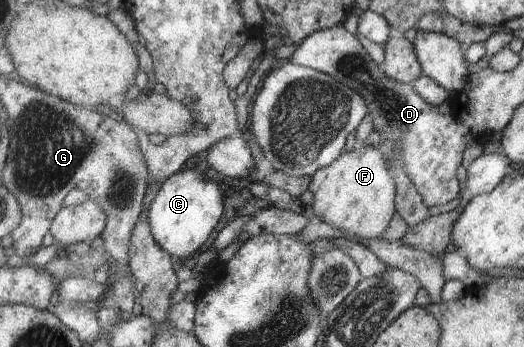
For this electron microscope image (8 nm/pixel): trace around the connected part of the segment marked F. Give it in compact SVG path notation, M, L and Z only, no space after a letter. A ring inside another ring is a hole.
M357 143L353 150L342 152L329 166L316 171L309 190L314 196L313 214L345 234L353 234L350 240L355 242L383 238L397 214L395 175L385 153L379 147L370 147L366 143Z

